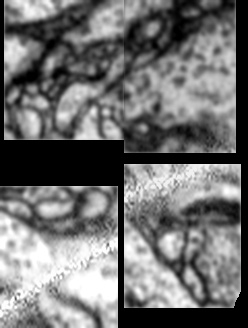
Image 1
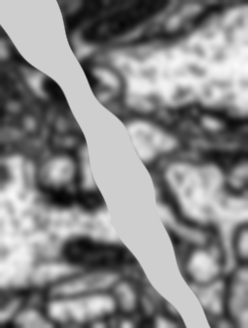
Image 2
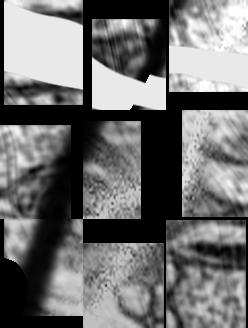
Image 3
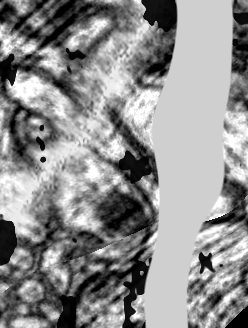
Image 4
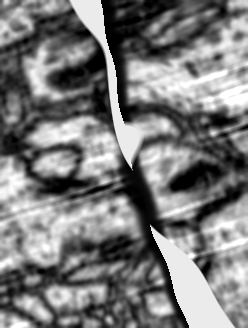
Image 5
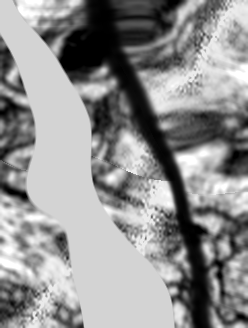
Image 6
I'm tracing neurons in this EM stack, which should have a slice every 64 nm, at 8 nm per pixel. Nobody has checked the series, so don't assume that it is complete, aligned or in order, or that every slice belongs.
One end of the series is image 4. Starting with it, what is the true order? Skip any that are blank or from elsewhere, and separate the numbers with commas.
4, 5, 2, 6, 1, 3

